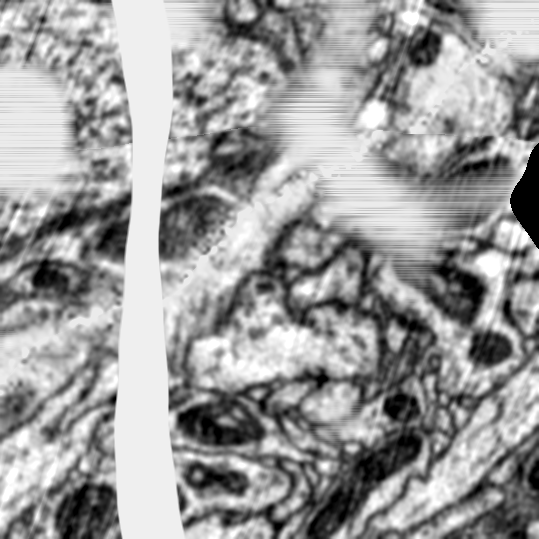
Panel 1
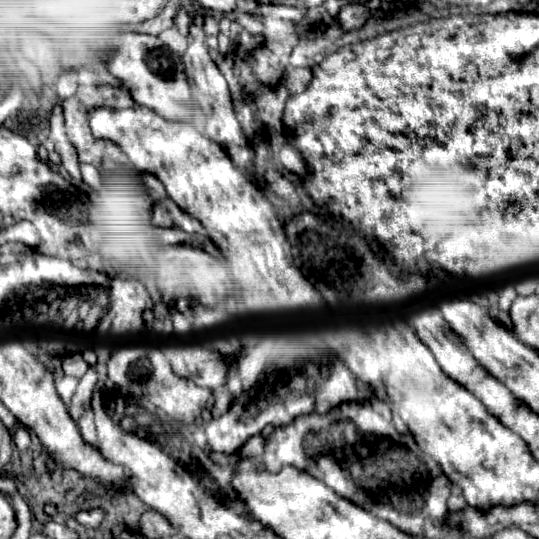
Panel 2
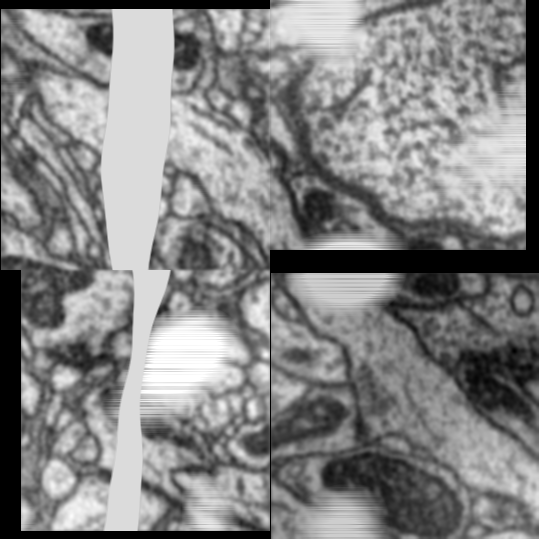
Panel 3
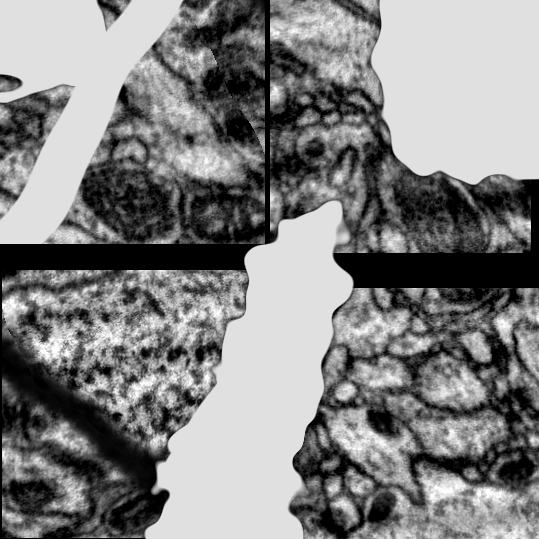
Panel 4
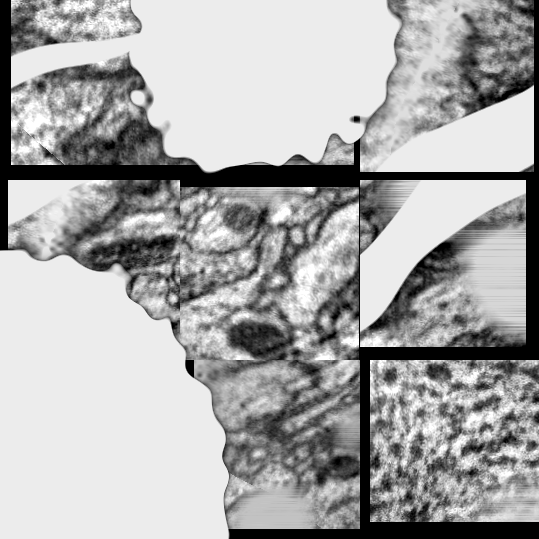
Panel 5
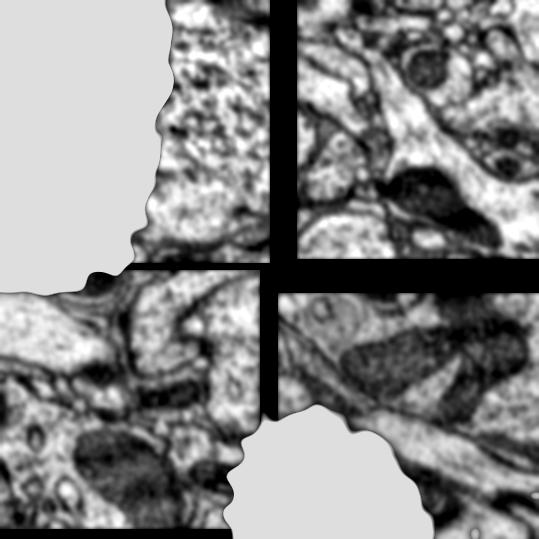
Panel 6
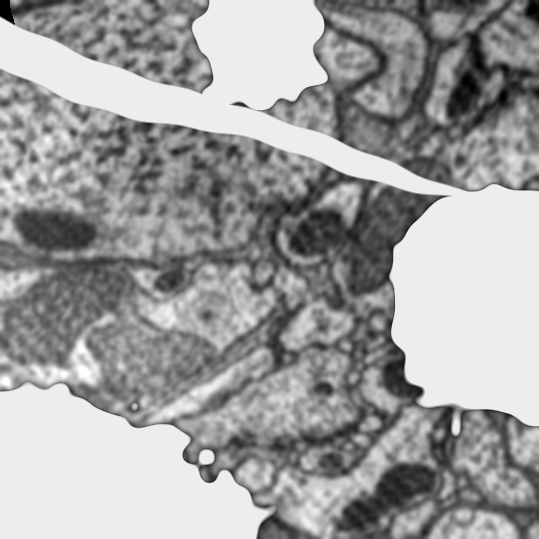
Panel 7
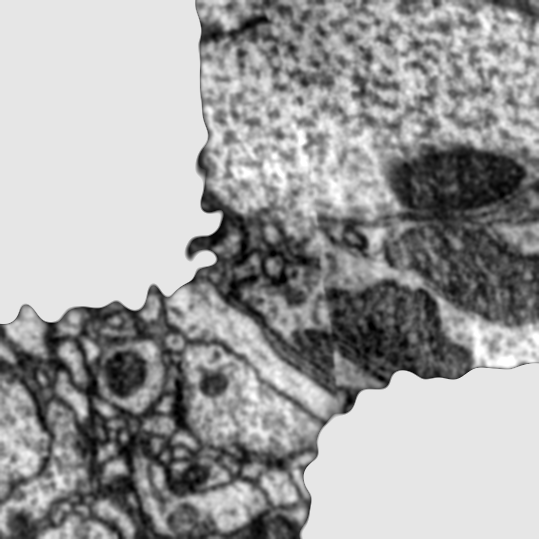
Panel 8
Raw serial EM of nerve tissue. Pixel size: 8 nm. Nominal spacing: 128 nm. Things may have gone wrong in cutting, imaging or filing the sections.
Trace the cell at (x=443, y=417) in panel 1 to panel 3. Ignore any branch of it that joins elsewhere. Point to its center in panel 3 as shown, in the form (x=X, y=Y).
(x=71, y=436)

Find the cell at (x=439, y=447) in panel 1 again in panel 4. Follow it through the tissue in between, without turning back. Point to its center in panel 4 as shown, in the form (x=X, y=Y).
(x=359, y=485)

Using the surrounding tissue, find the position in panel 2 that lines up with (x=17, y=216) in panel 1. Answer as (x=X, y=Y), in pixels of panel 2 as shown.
(x=477, y=249)

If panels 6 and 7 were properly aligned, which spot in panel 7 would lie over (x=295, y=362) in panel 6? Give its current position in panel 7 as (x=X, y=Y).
(x=243, y=361)

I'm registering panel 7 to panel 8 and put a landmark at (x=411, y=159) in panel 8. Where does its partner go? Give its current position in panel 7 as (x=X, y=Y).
(x=115, y=204)

